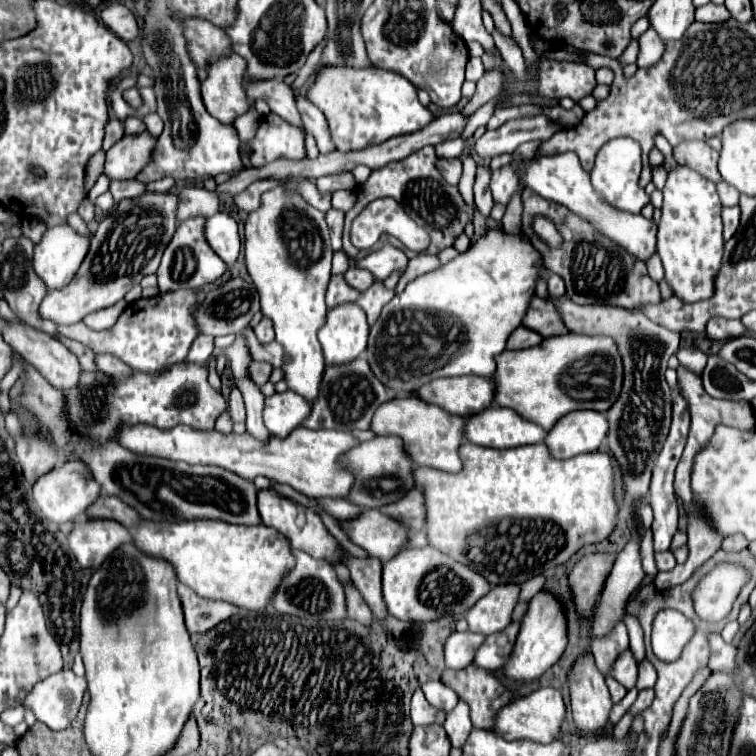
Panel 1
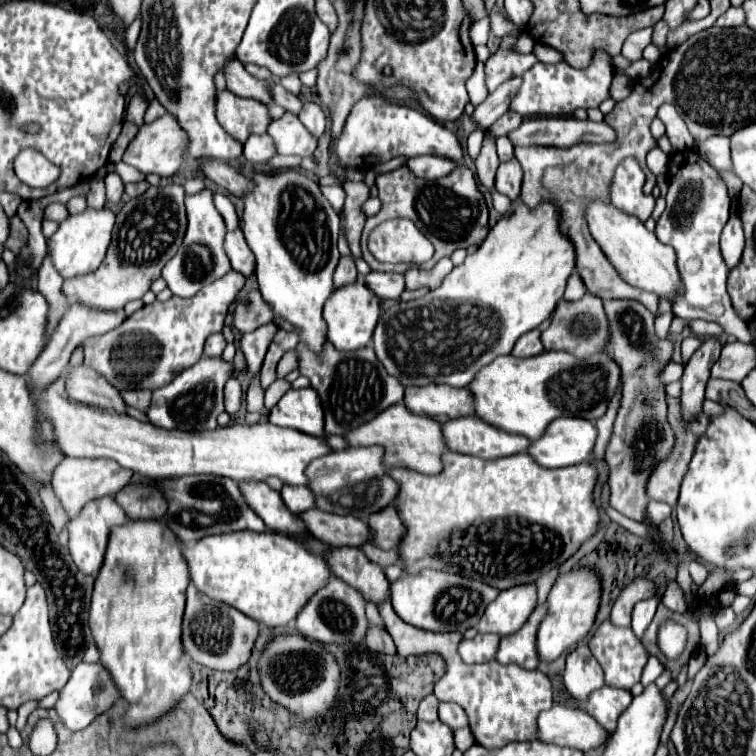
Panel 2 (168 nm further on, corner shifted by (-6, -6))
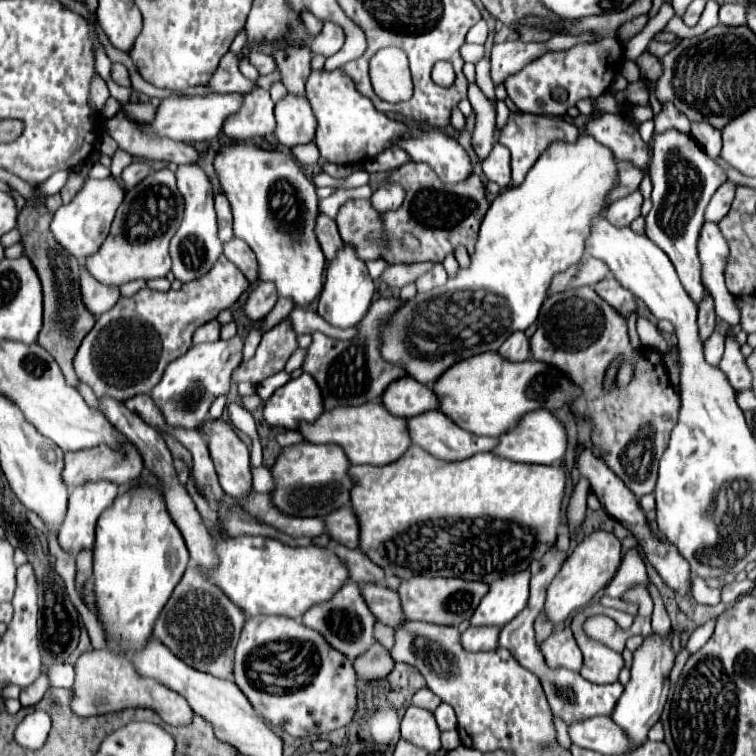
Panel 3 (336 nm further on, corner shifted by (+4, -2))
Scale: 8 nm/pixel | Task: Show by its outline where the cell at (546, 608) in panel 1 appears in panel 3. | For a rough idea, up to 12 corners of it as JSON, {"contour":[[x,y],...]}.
{"contour":[[614,533],[586,535],[548,587],[554,625],[608,587],[622,563]]}

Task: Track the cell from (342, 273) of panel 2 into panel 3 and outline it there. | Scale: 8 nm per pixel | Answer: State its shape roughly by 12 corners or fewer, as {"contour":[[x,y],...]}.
{"contour":[[318,215],[318,243],[326,261],[342,247],[336,221]]}

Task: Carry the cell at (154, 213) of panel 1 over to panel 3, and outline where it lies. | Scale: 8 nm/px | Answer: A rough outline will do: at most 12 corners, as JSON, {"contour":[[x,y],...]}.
{"contour":[[172,171],[126,193],[86,269],[106,285],[164,277],[184,199]]}

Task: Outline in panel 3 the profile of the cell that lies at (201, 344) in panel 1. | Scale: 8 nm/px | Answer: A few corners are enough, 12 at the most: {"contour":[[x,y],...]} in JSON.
{"contour":[[218,319],[194,331],[194,343],[220,339]]}

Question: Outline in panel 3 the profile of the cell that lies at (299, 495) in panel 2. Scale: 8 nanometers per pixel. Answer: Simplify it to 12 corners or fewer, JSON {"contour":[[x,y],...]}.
{"contour":[[252,467],[254,491],[269,494],[270,469]]}

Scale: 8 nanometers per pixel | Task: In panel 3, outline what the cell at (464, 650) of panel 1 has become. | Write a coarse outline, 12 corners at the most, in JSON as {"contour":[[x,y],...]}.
{"contour":[[468,627],[462,633],[466,651],[498,647],[498,627]]}

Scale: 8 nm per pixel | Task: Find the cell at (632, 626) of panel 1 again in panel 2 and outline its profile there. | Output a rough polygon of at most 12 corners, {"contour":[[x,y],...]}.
{"contour":[[658,597],[638,601],[632,611],[632,631],[640,639],[650,625]]}

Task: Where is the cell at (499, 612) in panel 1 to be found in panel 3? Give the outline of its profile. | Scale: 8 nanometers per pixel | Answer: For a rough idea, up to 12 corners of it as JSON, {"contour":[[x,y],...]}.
{"contour":[[530,570],[490,585],[470,625],[504,627],[528,603]]}

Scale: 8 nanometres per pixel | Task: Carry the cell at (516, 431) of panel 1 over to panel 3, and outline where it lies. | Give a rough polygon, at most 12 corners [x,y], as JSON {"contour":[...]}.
{"contour":[[440,411],[410,417],[412,445],[442,461],[492,451],[494,437],[476,437]]}

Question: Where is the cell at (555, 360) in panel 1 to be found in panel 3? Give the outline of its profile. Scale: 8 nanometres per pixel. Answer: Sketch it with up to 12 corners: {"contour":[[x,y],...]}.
{"contour":[[496,353],[434,383],[440,413],[486,437],[580,393],[536,359]]}

